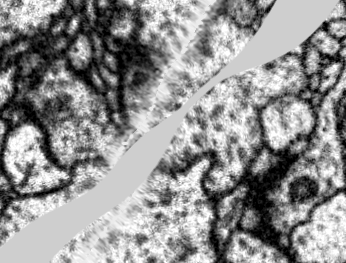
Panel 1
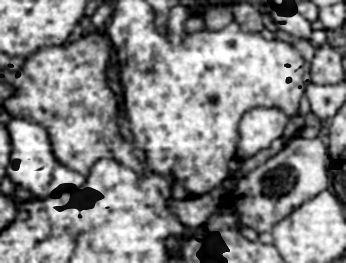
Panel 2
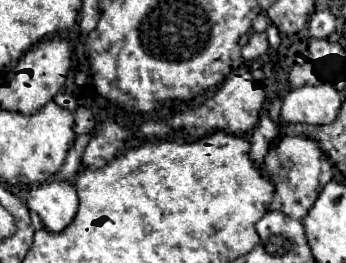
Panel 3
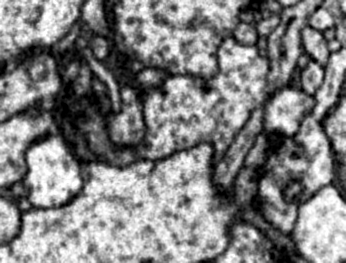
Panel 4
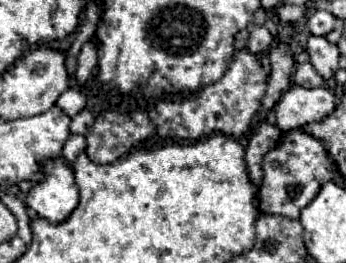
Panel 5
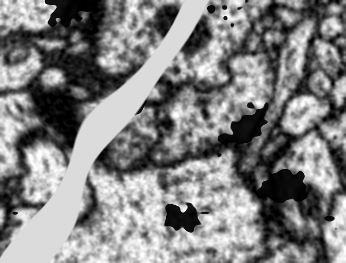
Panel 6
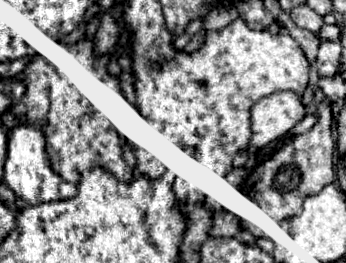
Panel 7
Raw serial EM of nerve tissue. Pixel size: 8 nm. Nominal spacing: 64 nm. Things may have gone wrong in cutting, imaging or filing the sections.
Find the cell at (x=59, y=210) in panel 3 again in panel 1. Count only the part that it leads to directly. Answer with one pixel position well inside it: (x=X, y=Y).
(x=27, y=162)

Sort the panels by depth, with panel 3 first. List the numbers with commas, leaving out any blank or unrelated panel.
3, 5, 6, 4, 1, 7, 2

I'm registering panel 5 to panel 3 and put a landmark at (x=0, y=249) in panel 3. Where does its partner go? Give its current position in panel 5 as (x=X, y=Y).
(x=0, y=249)

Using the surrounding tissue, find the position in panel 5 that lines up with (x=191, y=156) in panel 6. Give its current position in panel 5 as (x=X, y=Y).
(x=177, y=147)

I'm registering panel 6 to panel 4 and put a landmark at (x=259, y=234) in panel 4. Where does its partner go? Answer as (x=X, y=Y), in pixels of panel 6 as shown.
(x=282, y=249)

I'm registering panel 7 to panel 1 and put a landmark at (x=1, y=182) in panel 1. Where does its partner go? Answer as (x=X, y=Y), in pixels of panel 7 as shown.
(x=9, y=193)

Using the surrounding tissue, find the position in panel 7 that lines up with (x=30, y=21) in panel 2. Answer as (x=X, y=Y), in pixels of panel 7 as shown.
(x=36, y=14)

